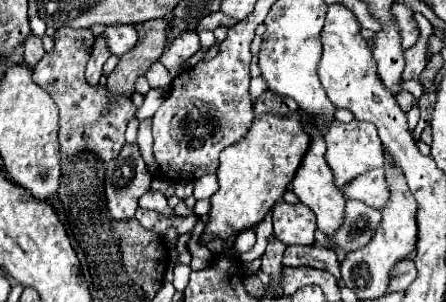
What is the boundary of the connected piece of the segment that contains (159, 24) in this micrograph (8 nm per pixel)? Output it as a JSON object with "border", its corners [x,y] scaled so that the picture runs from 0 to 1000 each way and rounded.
{"border":[[[352,60],[303,86],[312,106],[312,132],[298,166],[289,166],[280,185],[271,185],[258,232],[240,252],[240,291],[249,318],[298,311],[303,265],[334,232],[343,205],[352,205],[365,179],[365,159],[374,146],[379,113],[379,66]]]}

